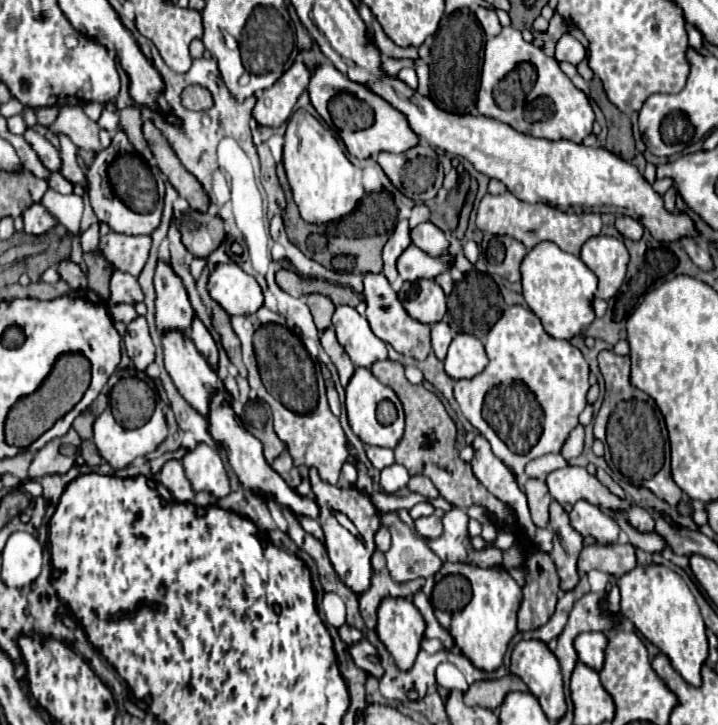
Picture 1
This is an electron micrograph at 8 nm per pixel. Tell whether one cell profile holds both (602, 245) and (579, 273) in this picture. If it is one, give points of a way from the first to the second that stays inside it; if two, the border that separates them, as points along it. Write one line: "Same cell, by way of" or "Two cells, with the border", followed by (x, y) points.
Two cells, with the border (580, 255), (581, 260), (583, 260), (583, 262), (595, 273), (595, 276), (597, 276), (598, 278), (598, 288), (595, 292), (595, 298)

